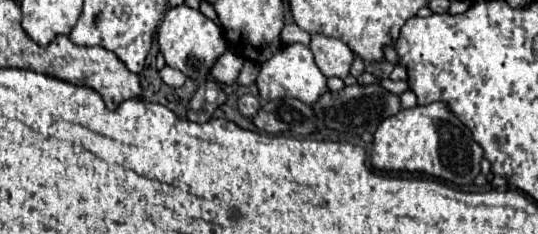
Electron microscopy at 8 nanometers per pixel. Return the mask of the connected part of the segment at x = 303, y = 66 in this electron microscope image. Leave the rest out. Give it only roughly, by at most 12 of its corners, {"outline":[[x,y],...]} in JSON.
{"outline":[[289,44],[261,66],[261,98],[315,104],[327,78],[307,46]]}

